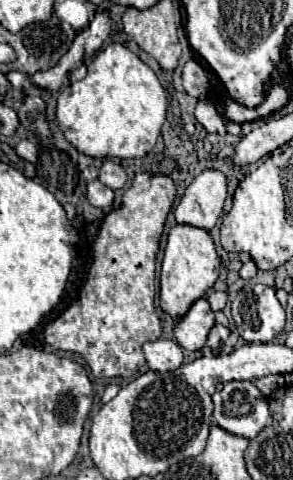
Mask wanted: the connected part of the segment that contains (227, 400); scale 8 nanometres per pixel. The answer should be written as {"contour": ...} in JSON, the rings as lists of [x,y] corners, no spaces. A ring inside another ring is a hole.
{"contour":[[[228,381],[214,395],[212,419],[222,429],[252,439],[272,423],[268,401],[252,381]]]}

